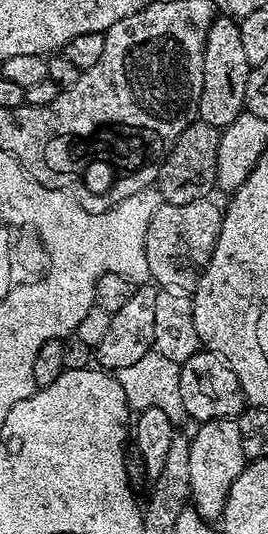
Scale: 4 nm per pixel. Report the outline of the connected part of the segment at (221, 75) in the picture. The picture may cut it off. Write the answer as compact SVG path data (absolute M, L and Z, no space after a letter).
M218 16L210 24L210 30L206 32L206 44L204 45L204 55L202 56L202 92L200 93L200 105L198 107L199 121L219 126L221 128L229 124L245 113L244 97L246 96L246 80L249 72L246 51L242 48L242 32L237 19L231 16Z

